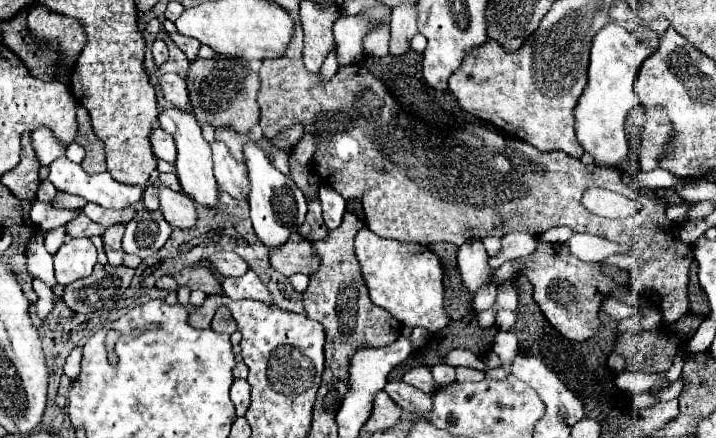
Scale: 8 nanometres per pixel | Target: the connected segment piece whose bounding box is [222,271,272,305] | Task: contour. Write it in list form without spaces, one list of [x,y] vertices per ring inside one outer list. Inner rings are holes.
[[[254,271],[246,273],[244,277],[224,277],[222,289],[230,299],[258,299],[264,303],[272,303],[272,297],[264,283],[258,279]]]

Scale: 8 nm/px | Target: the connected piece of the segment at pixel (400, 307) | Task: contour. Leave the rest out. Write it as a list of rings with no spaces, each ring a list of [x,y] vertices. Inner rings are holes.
[[[362,227],[356,235],[356,257],[362,269],[362,277],[368,287],[368,295],[374,305],[386,309],[406,327],[422,327],[426,331],[442,331],[448,325],[448,313],[444,311],[444,287],[440,259],[422,245],[400,243],[382,239],[368,227]]]

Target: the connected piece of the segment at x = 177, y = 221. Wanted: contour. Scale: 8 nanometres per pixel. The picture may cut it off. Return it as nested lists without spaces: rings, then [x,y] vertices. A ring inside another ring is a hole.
[[[156,179],[152,183],[158,189],[158,201],[160,201],[160,211],[164,215],[164,219],[172,225],[172,227],[180,227],[180,229],[190,229],[196,225],[196,209],[190,201],[190,197],[186,193],[176,193],[170,187],[160,185],[160,181]]]

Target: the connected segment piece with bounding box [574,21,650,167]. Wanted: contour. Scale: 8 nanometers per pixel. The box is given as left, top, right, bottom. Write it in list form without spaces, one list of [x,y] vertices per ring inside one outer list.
[[[610,21],[602,27],[590,47],[590,69],[588,69],[588,85],[582,97],[576,103],[576,135],[582,147],[594,155],[596,165],[614,167],[628,153],[628,139],[624,131],[626,115],[638,105],[638,97],[632,89],[634,75],[638,73],[644,59],[650,55],[650,47],[636,41],[630,31],[622,25]]]

